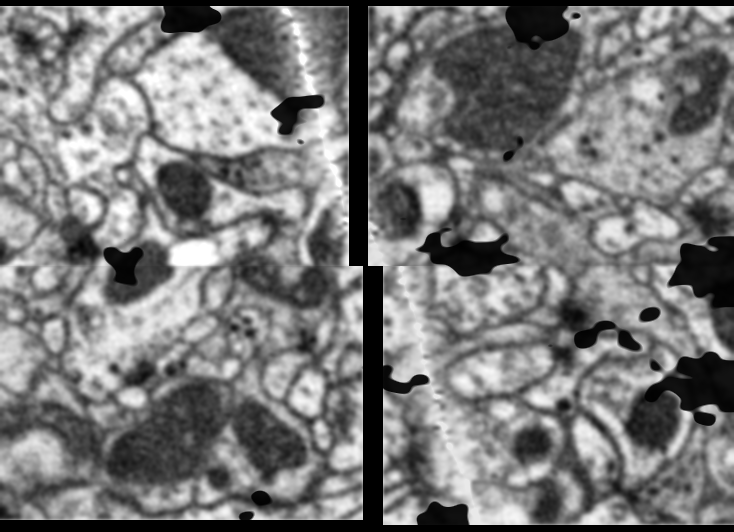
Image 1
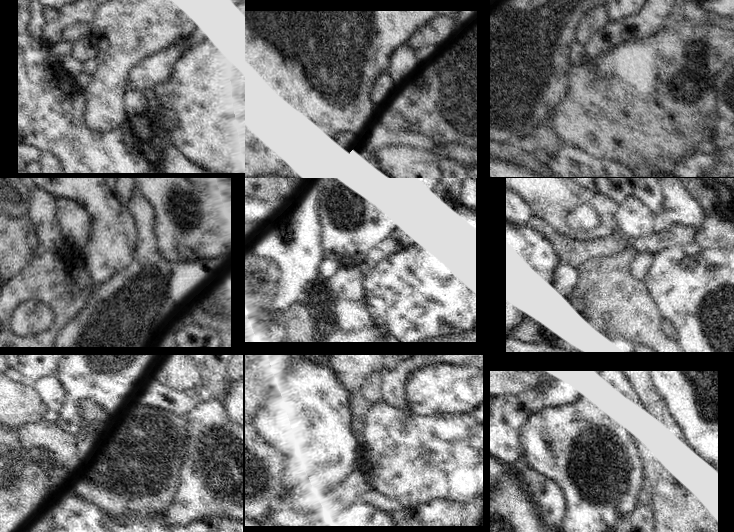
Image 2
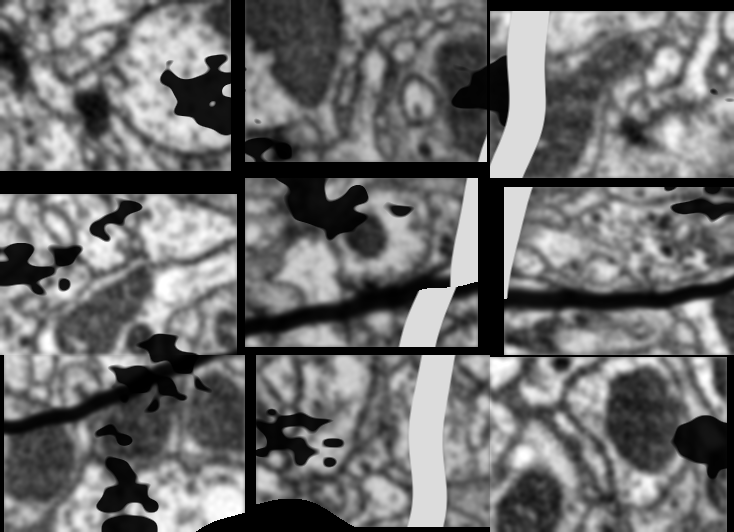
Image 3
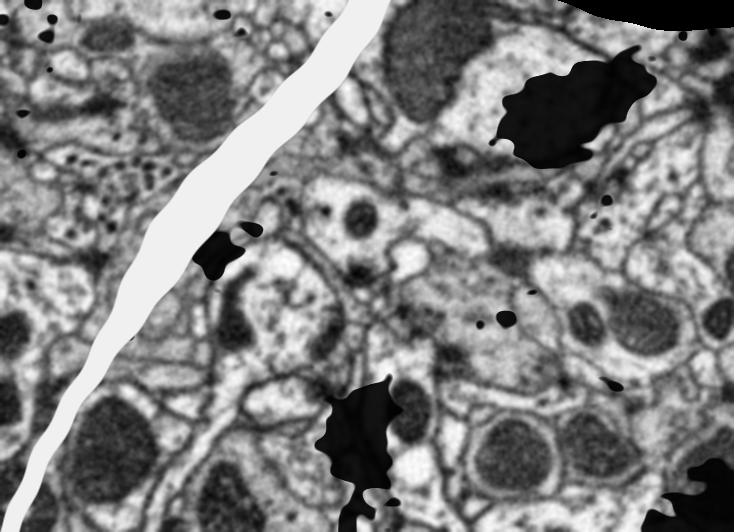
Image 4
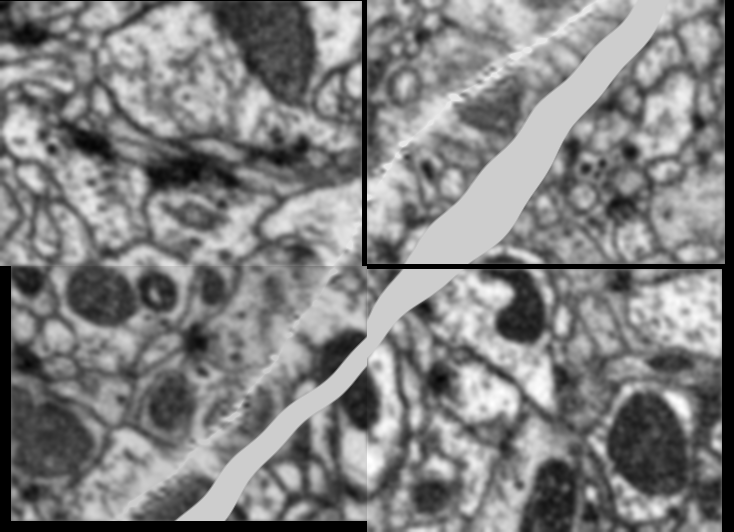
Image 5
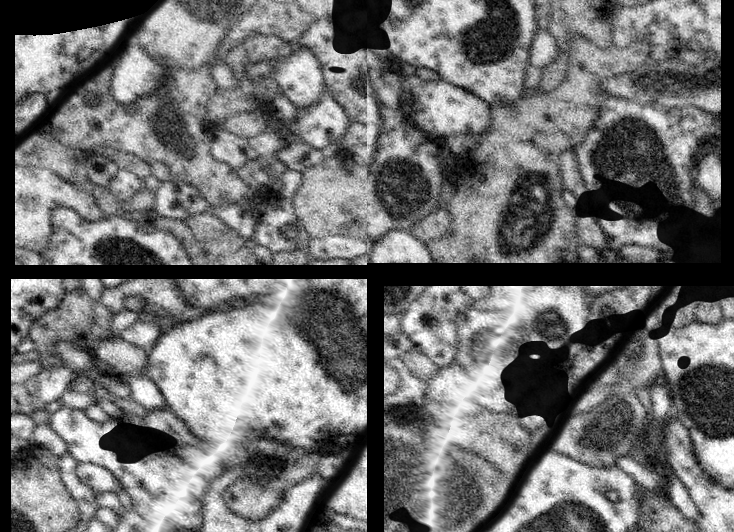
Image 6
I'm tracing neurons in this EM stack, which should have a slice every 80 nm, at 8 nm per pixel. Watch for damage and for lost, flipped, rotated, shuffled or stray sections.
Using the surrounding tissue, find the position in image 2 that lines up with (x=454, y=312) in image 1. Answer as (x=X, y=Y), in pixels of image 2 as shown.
(x=398, y=315)

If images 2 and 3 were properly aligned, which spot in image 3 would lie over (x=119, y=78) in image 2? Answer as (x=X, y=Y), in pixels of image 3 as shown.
(x=69, y=49)

